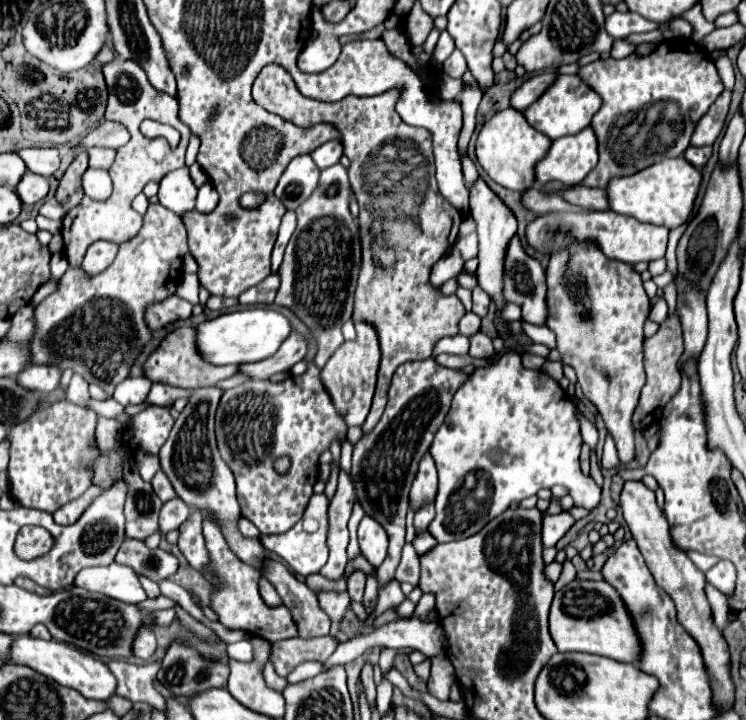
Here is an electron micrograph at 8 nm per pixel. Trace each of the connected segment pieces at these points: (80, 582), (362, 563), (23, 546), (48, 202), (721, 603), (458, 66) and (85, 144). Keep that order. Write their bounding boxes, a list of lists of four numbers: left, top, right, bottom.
[[74,562,146,604],[346,556,376,576],[16,526,52,560],[40,198,66,220],[706,584,730,630],[442,50,466,78],[78,120,130,148]]

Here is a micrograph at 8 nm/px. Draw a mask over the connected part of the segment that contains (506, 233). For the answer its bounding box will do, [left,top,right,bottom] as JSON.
[470,178,516,340]

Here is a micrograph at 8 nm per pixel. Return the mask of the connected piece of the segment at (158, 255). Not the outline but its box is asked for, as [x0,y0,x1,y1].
[32,204,188,394]

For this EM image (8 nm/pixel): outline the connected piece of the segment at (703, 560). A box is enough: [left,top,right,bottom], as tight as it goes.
[688,550,718,572]

